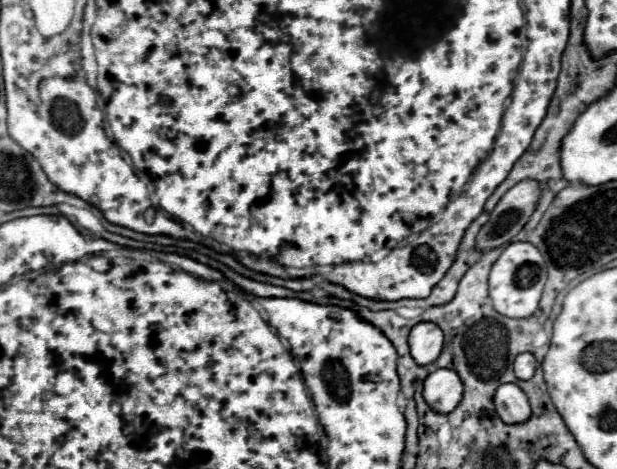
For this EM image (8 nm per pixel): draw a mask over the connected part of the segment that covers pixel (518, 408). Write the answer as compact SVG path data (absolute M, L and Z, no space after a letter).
M503 383L493 395L495 411L505 423L521 423L529 419L529 401L521 387L515 383Z

